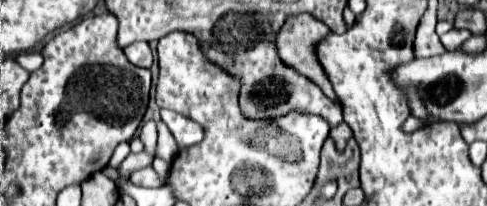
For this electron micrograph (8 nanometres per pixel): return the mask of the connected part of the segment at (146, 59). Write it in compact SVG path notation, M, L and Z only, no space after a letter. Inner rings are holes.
M134 43L134 45L128 45L124 49L124 55L138 67L146 67L150 69L152 65L152 49L148 43Z

